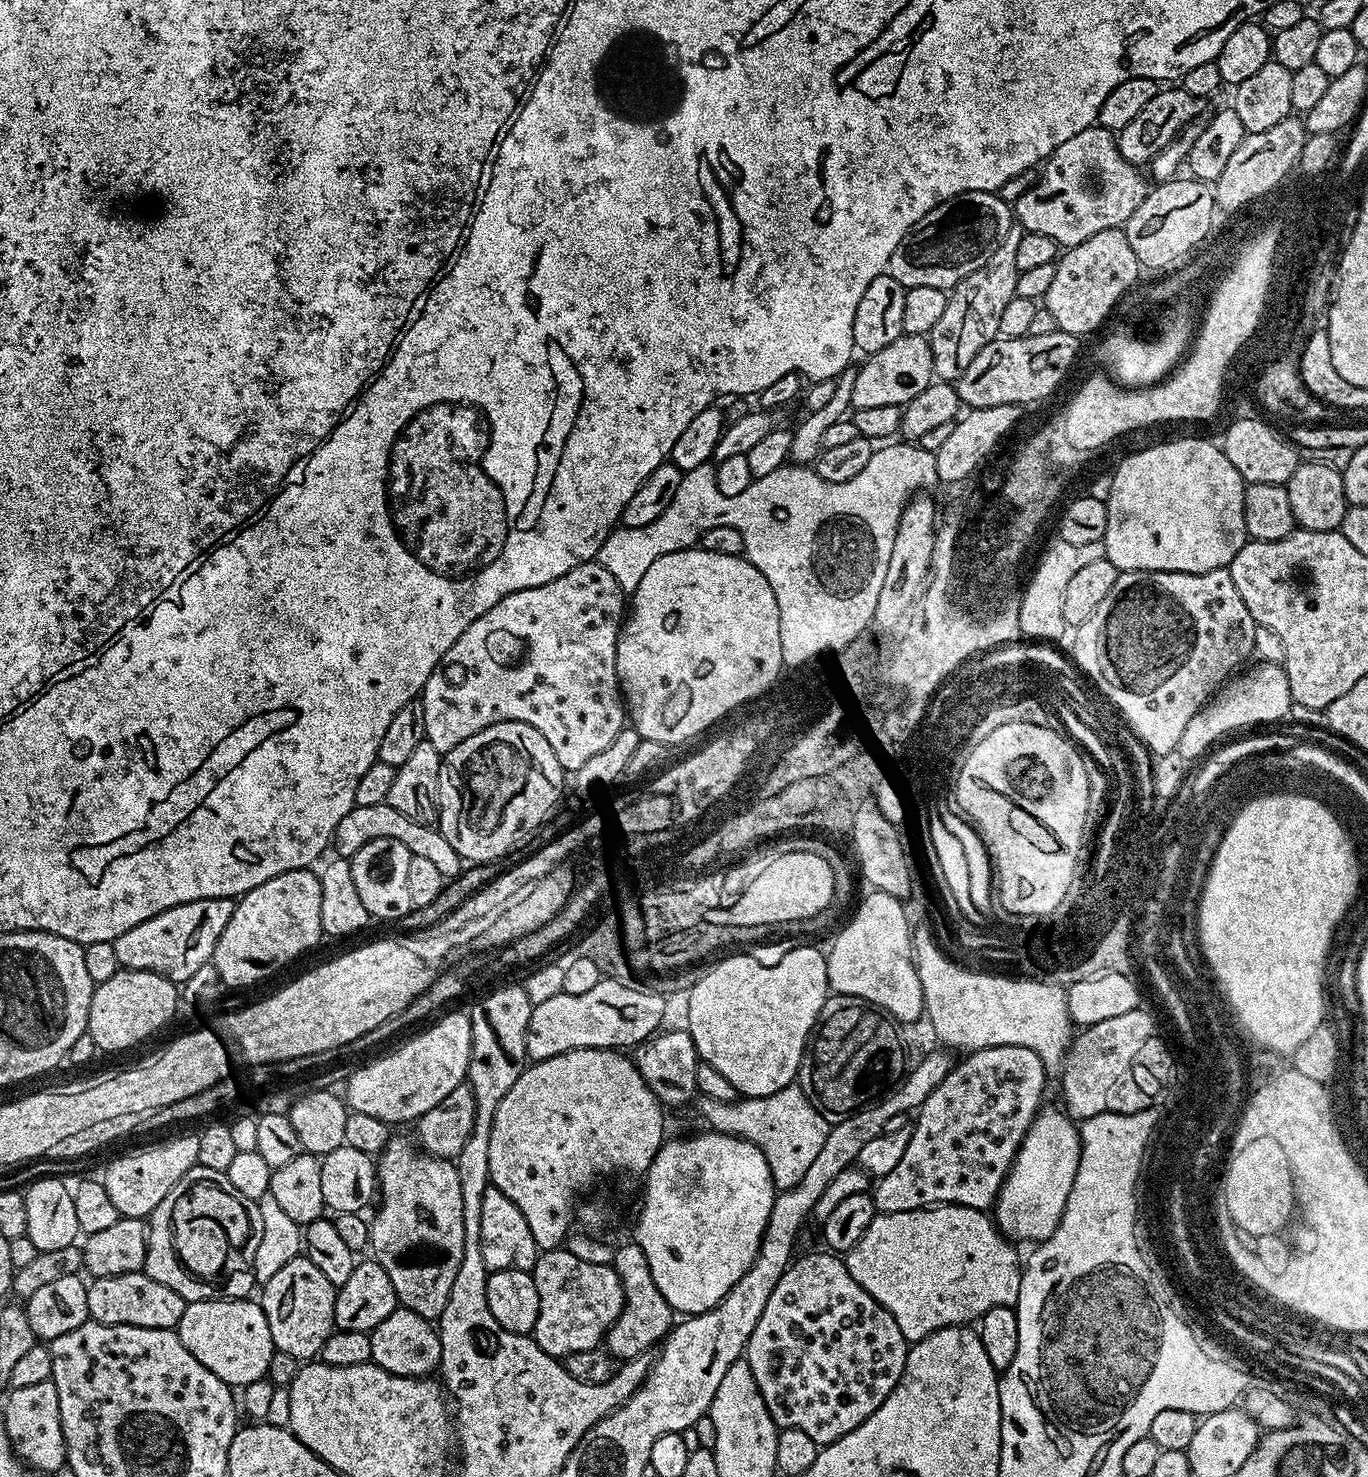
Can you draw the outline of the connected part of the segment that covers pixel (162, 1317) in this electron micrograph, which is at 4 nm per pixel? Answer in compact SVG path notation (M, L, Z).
M147 1271L127 1272L117 1276L97 1276L88 1284L88 1315L98 1324L125 1324L143 1328L175 1329L186 1303L171 1283L147 1276Z

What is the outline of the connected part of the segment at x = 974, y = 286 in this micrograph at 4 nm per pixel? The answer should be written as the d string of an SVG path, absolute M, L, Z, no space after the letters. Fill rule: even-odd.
M1018 222L1012 223L1006 238L1002 238L1002 246L998 246L998 250L994 250L990 262L986 262L986 266L974 270L974 274L970 274L961 284L957 284L955 288L951 289L946 310L942 313L938 326L934 326L934 330L930 333L932 371L941 381L955 382L960 378L958 370L962 370L962 364L958 364L956 354L958 354L958 344L960 344L960 336L962 336L960 330L962 330L962 322L964 322L964 314L966 314L968 306L974 306L974 310L980 316L986 316L988 324L1000 326L998 318L1002 318L1002 310L1006 310L1010 298L1016 296L1016 287L1021 273L1018 270L1018 246L1022 242L1024 234L1025 230Z

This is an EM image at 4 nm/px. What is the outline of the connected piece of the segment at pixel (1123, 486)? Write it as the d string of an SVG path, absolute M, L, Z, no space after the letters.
M1168 440L1165 444L1156 444L1153 448L1144 448L1133 456L1128 456L1120 464L1120 469L1111 477L1112 489L1106 501L1108 506L1108 521L1106 522L1106 534L1102 541L1104 554L1114 566L1121 572L1209 572L1219 568L1228 568L1233 558L1242 550L1246 543L1248 521L1245 519L1244 489L1246 481L1234 470L1234 466L1228 461L1227 456L1219 447L1216 448L1208 440Z

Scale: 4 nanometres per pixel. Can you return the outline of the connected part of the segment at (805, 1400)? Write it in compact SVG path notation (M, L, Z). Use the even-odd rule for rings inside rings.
M828 1250L823 1251L808 1252L805 1256L797 1255L788 1265L788 1268L782 1274L782 1278L778 1278L778 1286L774 1286L774 1290L770 1294L770 1298L766 1302L766 1310L762 1310L762 1318L758 1318L758 1326L754 1326L746 1349L746 1359L752 1371L756 1389L760 1391L762 1402L766 1406L766 1410L776 1424L777 1429L793 1428L794 1430L802 1430L802 1434L807 1434L809 1438L814 1438L817 1446L833 1444L835 1440L840 1440L846 1434L850 1434L859 1424L866 1422L872 1417L874 1410L878 1410L878 1406L882 1406L882 1402L886 1402L886 1398L896 1388L896 1384L902 1378L904 1367L908 1361L908 1350L910 1347L909 1341L904 1339L902 1330L898 1330L898 1322L894 1322L894 1314L890 1314L890 1310L883 1308L852 1277L847 1263L839 1255L833 1254Z

